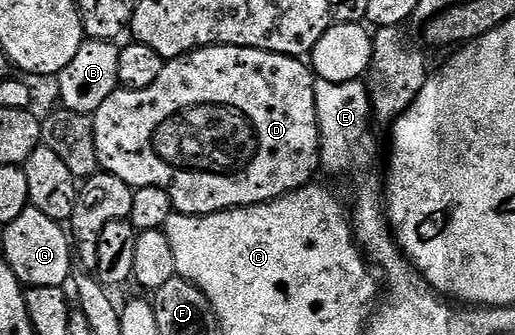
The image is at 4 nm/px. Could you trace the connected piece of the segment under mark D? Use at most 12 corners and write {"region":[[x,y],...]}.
{"region":[[200,47],[92,118],[179,215],[319,174],[301,58]]}

